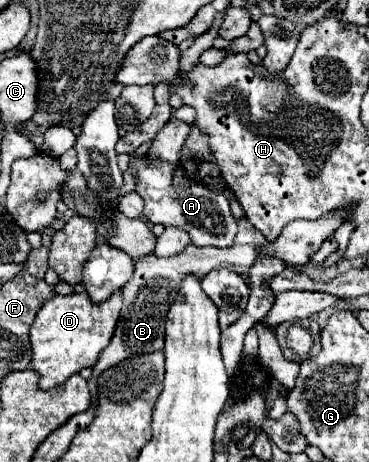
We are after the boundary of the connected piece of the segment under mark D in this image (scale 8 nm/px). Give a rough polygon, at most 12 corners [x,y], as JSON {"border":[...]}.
{"border":[[121,290],[55,296],[31,326],[43,390],[95,366],[115,332]]}

